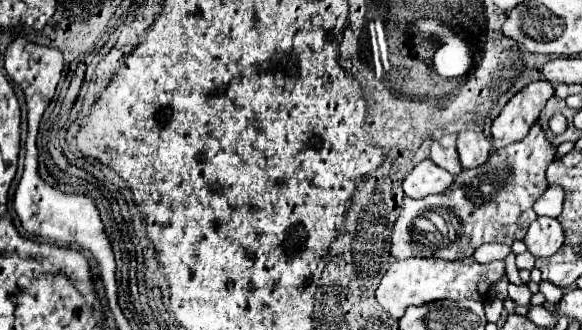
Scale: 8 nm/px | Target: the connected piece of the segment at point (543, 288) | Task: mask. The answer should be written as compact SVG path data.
M544 280L538 286L540 286L540 292L546 296L548 302L560 302L562 300L562 288L558 288L550 282L544 282Z

